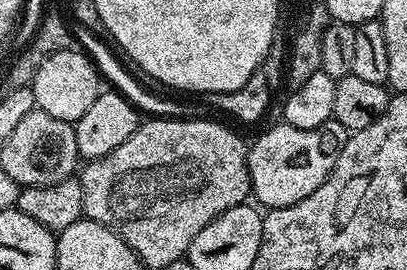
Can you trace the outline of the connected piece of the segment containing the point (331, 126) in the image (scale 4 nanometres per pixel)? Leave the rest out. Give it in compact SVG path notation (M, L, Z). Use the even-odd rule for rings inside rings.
M333 118L318 125L318 129L294 129L287 125L279 126L262 132L257 137L256 144L248 147L248 176L252 182L251 194L254 199L256 195L257 201L255 200L255 202L264 209L289 207L310 197L310 193L314 193L314 189L321 187L330 177L350 134L339 121Z

